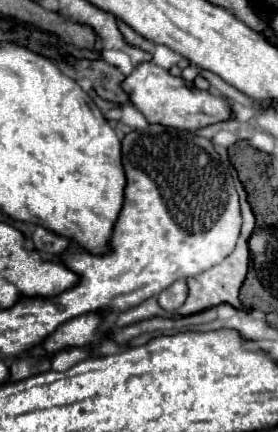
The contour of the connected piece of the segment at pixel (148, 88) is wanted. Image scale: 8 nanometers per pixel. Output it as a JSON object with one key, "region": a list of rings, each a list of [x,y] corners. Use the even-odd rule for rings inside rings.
{"region":[[[154,63],[138,65],[122,83],[122,89],[130,95],[134,107],[150,121],[160,123],[174,129],[202,129],[220,121],[228,121],[232,117],[232,107],[224,97],[212,95],[208,90],[209,83],[202,76],[197,76],[192,83],[170,75],[166,69]]]}

